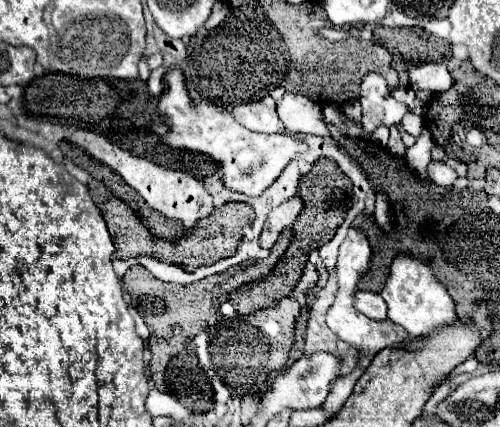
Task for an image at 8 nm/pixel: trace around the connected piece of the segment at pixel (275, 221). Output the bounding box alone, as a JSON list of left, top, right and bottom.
[260,196,302,250]

